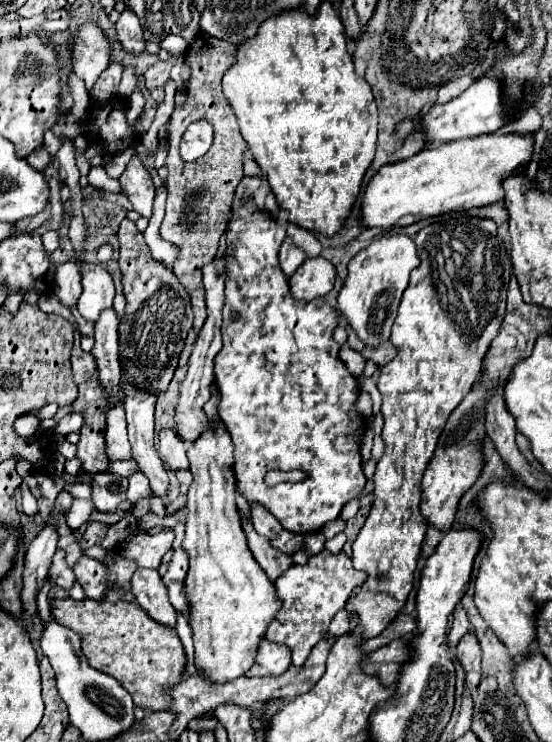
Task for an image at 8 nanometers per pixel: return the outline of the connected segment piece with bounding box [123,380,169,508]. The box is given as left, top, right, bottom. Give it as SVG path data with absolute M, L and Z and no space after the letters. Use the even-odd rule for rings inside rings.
M123 380L123 386L125 386L125 394L127 394L127 400L125 400L125 414L127 414L127 430L129 430L129 442L131 442L131 454L133 458L137 460L139 464L139 470L149 478L151 482L151 490L155 496L159 496L165 504L165 508L169 506L169 500L167 500L167 484L169 484L169 478L167 478L167 472L165 472L165 466L163 466L163 460L159 458L155 446L153 446L153 440L155 440L155 422L153 422L153 414L155 414L155 400L153 394L141 394L139 390L133 390L133 384Z

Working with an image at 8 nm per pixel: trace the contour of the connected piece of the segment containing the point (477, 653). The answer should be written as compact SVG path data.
M467 632L457 644L457 660L465 668L467 684L477 688L477 682L481 680L481 646L473 632Z

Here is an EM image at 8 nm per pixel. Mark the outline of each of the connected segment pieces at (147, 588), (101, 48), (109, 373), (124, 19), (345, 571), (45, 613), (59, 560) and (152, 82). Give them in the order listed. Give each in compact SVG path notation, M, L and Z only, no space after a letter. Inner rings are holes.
M139 568L133 574L131 584L133 584L131 592L137 596L137 604L141 604L141 608L149 614L149 618L153 618L161 626L175 628L177 614L169 602L169 596L159 572Z
M87 22L75 38L73 52L75 74L85 82L87 90L91 90L95 80L107 68L107 64L109 64L109 42L93 22Z
M113 308L101 310L95 324L95 346L91 354L97 360L99 380L105 390L115 394L119 390L119 358L117 358L117 326L119 316Z
M125 10L117 24L117 38L121 42L121 48L129 54L143 54L145 52L145 40L143 40L143 32L141 32L141 24L139 18L135 14L129 14L129 10Z
M323 550L321 554L311 556L305 566L291 566L291 570L275 582L281 608L267 626L265 638L289 646L293 652L293 666L303 666L311 648L325 636L331 618L347 604L353 590L359 588L365 580L367 574L355 570L351 558L345 552L331 554Z
M49 579L45 580L45 584L43 584L43 588L39 590L39 594L37 596L37 608L39 612L39 617L42 622L47 623L51 622L52 619L50 617L50 608L49 608L49 592L51 586Z
M57 550L55 556L53 556L53 564L51 564L51 570L49 570L49 576L51 580L61 586L63 590L71 590L71 586L75 584L75 578L73 578L73 570L67 566L65 562L65 554L63 550Z
M169 58L167 62L159 60L155 62L147 72L145 72L145 88L147 90L153 90L153 88L159 88L159 86L165 86L167 80L169 80L169 72L171 72L171 66L177 62L177 58Z

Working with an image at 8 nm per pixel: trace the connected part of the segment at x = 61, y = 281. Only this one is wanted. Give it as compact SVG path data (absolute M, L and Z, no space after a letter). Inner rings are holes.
M71 258L55 268L53 292L65 306L75 306L81 294L81 260Z

